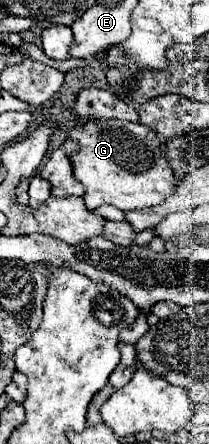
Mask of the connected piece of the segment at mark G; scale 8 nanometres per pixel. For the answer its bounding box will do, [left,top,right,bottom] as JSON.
[65,120,175,210]

